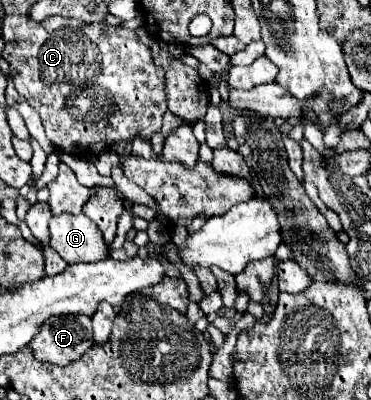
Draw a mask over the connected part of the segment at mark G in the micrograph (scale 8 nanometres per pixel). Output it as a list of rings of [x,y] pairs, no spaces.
[[[84,213],[54,215],[48,227],[50,245],[66,263],[94,263],[108,257],[102,235],[98,235],[98,229]]]

